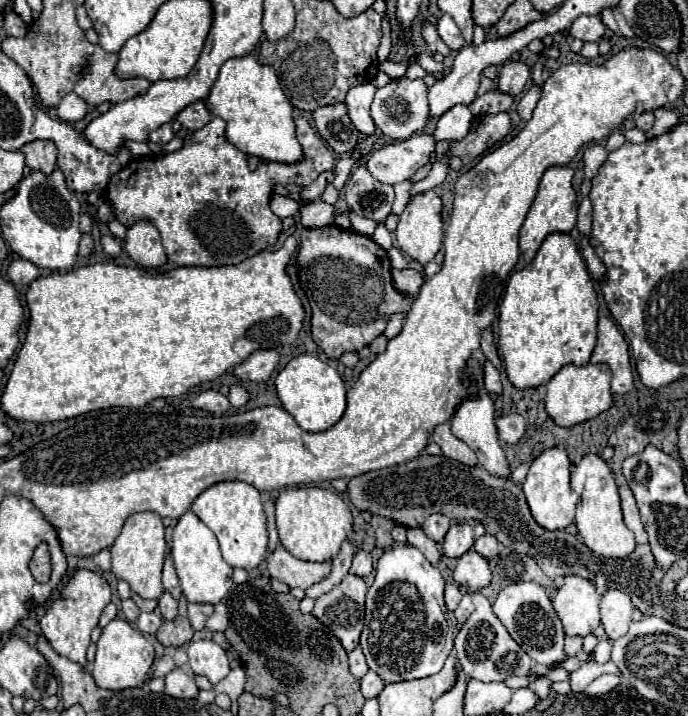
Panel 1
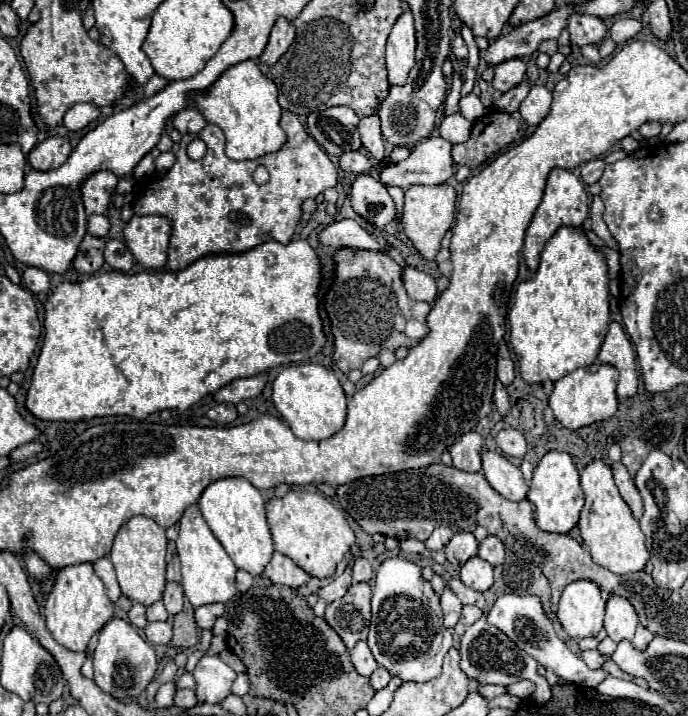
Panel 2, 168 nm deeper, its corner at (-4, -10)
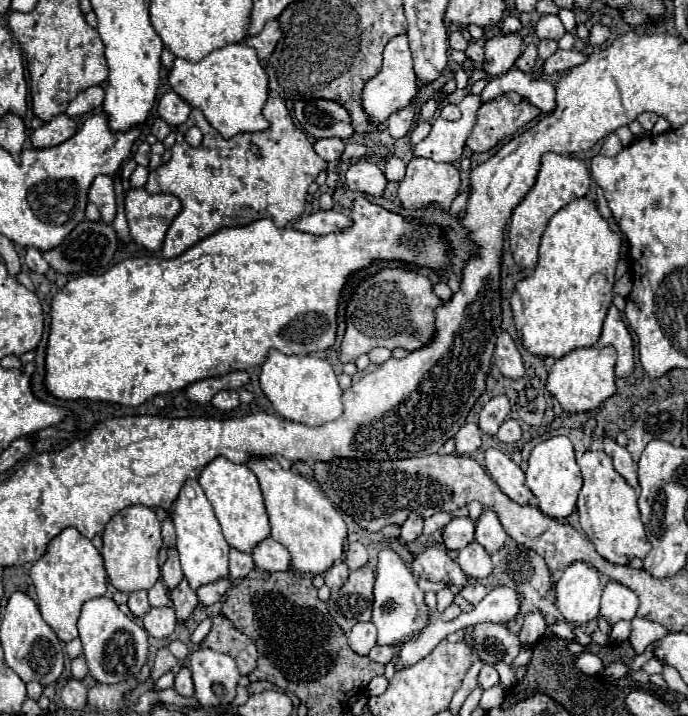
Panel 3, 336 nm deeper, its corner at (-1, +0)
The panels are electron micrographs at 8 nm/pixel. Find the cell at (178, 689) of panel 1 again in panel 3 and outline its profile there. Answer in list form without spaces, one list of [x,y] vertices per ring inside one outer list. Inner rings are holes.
[[[181,668],[175,674],[175,690],[181,696],[187,696],[187,698],[193,696],[193,682],[191,682],[191,670],[189,668]]]

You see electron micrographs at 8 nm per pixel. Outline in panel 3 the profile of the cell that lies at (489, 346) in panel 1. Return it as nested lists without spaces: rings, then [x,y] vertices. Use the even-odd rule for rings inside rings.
[[[501,332],[497,336],[497,346],[495,346],[495,356],[493,364],[501,370],[503,376],[507,378],[521,378],[525,374],[521,354],[513,342],[513,338],[507,332]]]

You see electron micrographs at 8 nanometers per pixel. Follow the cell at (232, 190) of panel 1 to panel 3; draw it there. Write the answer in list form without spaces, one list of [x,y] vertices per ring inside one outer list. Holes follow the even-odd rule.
[[[277,92],[269,94],[263,116],[271,120],[269,130],[237,134],[233,140],[225,140],[197,108],[193,108],[189,120],[177,128],[177,142],[171,148],[171,160],[155,172],[149,172],[149,180],[145,184],[149,194],[173,194],[183,206],[169,226],[167,240],[161,248],[163,258],[183,254],[193,244],[221,228],[247,226],[259,218],[269,218],[275,226],[285,228],[303,214],[307,188],[315,182],[319,172],[327,170],[327,162],[317,156],[307,134],[295,126],[289,108]],[[191,126],[197,126],[203,132],[199,148],[191,148],[183,138],[185,130]],[[253,144],[261,150],[261,156],[251,152]]]

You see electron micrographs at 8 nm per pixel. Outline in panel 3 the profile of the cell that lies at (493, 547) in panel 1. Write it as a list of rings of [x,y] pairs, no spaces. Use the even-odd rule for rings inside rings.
[[[483,512],[481,518],[477,520],[475,540],[477,540],[487,552],[497,552],[497,550],[501,550],[505,538],[507,538],[507,534],[505,534],[501,522],[497,520],[497,514],[495,514],[495,512]]]

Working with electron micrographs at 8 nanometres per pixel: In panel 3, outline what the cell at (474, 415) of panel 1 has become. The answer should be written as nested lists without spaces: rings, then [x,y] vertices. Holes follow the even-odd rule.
[[[487,448],[485,450],[485,468],[489,476],[497,482],[497,486],[517,504],[533,504],[537,506],[535,496],[525,486],[523,470],[501,450]]]

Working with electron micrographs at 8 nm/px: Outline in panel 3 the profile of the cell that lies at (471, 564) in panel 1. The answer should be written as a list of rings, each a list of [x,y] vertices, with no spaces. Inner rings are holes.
[[[471,542],[471,544],[467,544],[463,550],[459,550],[457,562],[459,562],[461,570],[463,570],[471,580],[487,578],[487,576],[491,574],[491,570],[493,570],[491,556],[489,556],[487,550],[481,548],[481,544],[477,544],[477,542]]]

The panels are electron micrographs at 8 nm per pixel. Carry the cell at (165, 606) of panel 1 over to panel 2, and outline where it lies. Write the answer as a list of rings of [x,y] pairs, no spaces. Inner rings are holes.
[[[166,582],[166,590],[164,590],[164,604],[166,604],[166,610],[170,614],[178,614],[182,610],[182,598],[184,598],[184,590],[180,584],[176,582]]]

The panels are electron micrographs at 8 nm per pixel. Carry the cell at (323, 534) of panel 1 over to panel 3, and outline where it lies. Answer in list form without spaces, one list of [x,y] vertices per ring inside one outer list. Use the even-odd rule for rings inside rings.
[[[253,458],[249,468],[257,476],[263,490],[265,510],[271,522],[271,538],[281,542],[291,552],[291,566],[297,572],[311,576],[323,574],[343,554],[347,538],[347,524],[343,516],[335,510],[333,502],[321,492],[319,486],[293,470],[283,470],[275,458]]]

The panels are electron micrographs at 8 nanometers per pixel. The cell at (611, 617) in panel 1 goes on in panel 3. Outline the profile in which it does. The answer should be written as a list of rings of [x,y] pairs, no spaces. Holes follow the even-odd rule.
[[[609,582],[601,596],[601,616],[613,626],[619,620],[631,620],[637,612],[637,594],[619,582]]]

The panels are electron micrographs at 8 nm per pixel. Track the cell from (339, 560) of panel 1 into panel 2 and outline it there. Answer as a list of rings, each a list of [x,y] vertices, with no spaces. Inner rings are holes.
[[[346,568],[346,570],[342,572],[342,576],[334,578],[332,582],[328,582],[324,588],[320,588],[320,590],[318,590],[320,600],[324,600],[326,604],[330,604],[330,602],[334,602],[334,600],[342,598],[342,596],[348,592],[350,582],[352,582],[352,570],[350,570],[350,568]]]

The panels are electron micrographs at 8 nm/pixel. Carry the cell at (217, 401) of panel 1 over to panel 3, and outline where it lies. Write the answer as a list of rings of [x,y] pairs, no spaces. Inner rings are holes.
[[[221,390],[221,392],[217,392],[217,394],[213,396],[211,404],[213,404],[215,408],[219,408],[219,410],[229,412],[229,410],[233,410],[233,408],[239,406],[239,396],[237,396],[235,390]]]

